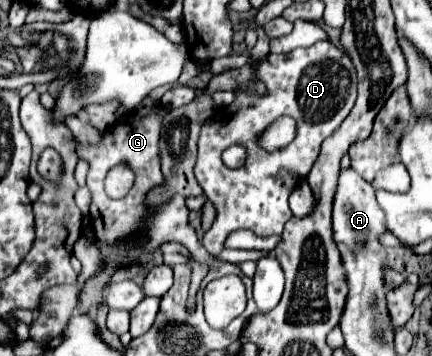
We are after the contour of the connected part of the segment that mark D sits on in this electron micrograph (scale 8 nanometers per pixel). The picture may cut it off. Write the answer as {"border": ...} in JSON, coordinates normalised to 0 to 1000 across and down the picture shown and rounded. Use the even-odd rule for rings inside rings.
{"border":[[[736,115],[708,138],[681,138],[657,154],[625,149],[597,166],[579,233],[606,233],[616,267],[583,267],[565,244],[546,244],[542,284],[500,301],[495,323],[477,334],[463,362],[449,492],[500,587],[495,626],[468,666],[468,688],[495,716],[509,716],[523,666],[546,643],[579,643],[597,666],[653,654],[657,626],[676,610],[667,548],[722,475],[745,396],[787,357],[819,301],[829,222],[824,194],[796,143],[778,138],[764,115]],[[648,323],[685,334],[690,379],[681,402],[634,430],[602,424],[588,402],[593,379]],[[542,402],[574,413],[574,452],[556,475],[528,475],[509,447],[514,424]]]}

